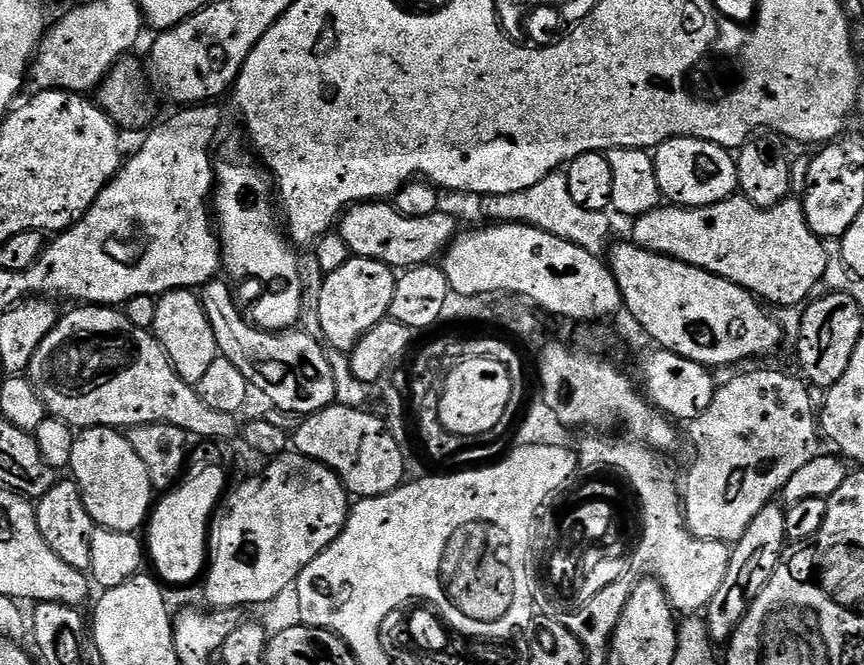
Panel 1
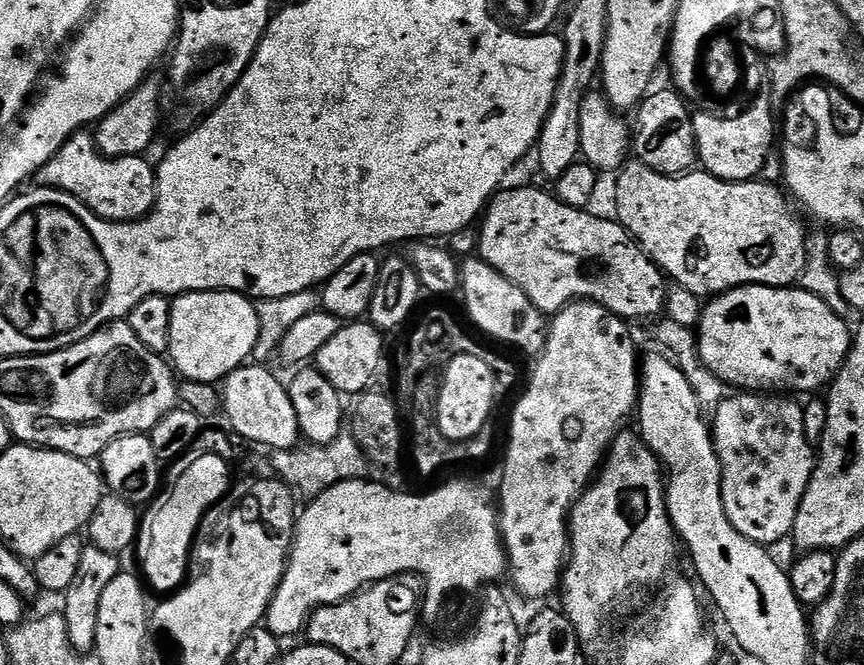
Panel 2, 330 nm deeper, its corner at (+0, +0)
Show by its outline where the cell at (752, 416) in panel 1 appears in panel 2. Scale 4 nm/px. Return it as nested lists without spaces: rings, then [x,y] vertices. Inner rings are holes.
[[[732,394],[729,395],[721,404],[717,404],[714,409],[714,415],[716,417],[711,417],[710,427],[712,429],[712,441],[716,443],[716,453],[718,454],[718,458],[720,459],[720,489],[722,490],[722,506],[726,506],[726,518],[730,518],[730,522],[734,526],[734,530],[738,530],[738,534],[742,534],[746,538],[750,538],[755,542],[755,544],[763,544],[765,546],[773,546],[772,544],[776,544],[780,539],[791,537],[792,527],[794,526],[794,522],[796,521],[796,515],[798,514],[798,506],[802,502],[802,498],[806,494],[806,486],[810,482],[810,478],[812,477],[812,472],[816,469],[816,461],[817,457],[814,455],[814,444],[813,441],[809,440],[808,435],[806,434],[806,430],[804,429],[804,409],[798,403],[795,404],[795,399],[789,398],[784,394]]]

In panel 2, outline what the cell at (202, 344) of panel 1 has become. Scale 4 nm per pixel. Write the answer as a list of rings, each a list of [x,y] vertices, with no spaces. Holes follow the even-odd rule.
[[[185,292],[172,300],[170,310],[170,346],[166,356],[183,379],[219,385],[234,370],[245,367],[258,342],[258,314],[255,303],[237,292]]]

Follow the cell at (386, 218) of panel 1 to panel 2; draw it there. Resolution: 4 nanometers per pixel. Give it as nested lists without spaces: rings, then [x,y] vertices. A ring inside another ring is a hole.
[[[512,188],[503,192],[493,195],[479,221],[478,256],[514,282],[539,312],[555,314],[573,301],[592,301],[624,321],[634,322],[659,317],[665,311],[664,273],[615,219],[591,216],[591,211],[566,206],[551,191],[543,192],[540,188]]]

